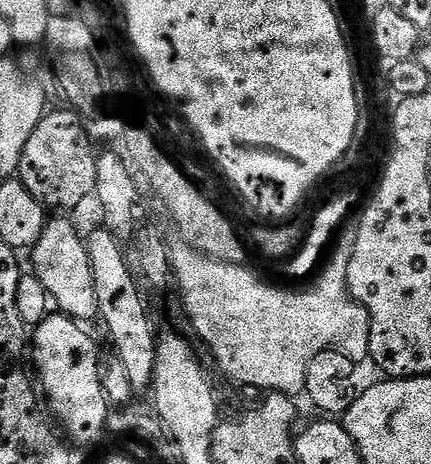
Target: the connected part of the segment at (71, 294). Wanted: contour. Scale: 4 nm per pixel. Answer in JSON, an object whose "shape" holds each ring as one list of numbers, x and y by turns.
{"shape":[[56,216,45,225,42,236,30,251,30,257,36,267,36,279,44,285,49,299,56,302,61,311,69,318,85,320,95,319,99,315,98,296,94,290,94,276,90,270,90,256,85,239,67,222,67,217]]}

